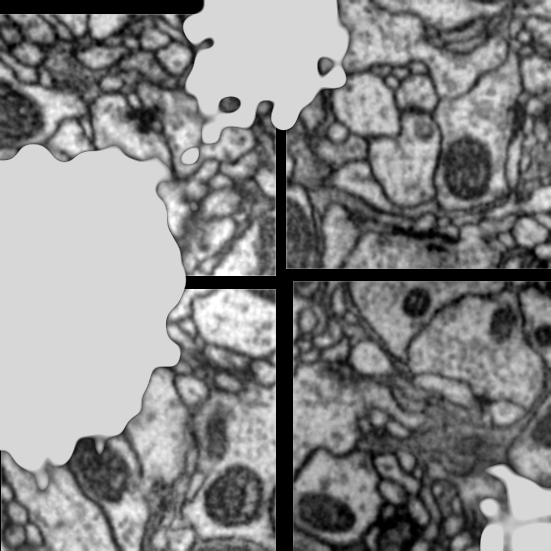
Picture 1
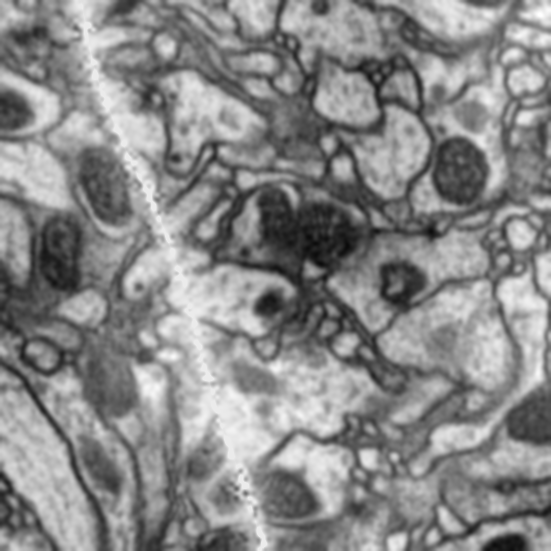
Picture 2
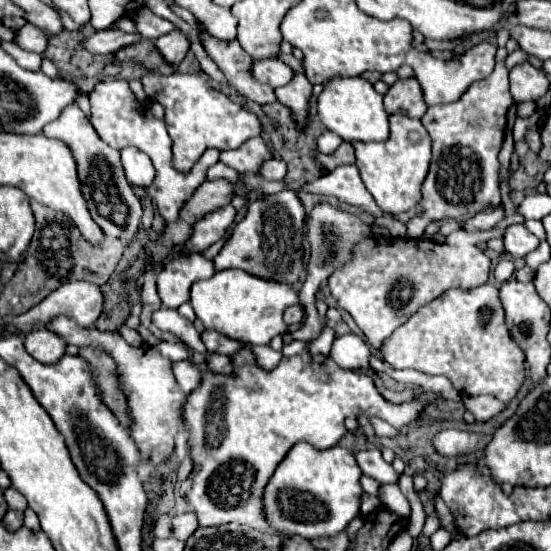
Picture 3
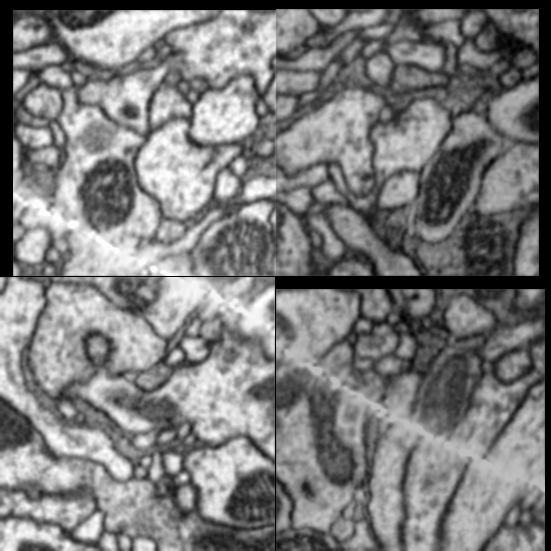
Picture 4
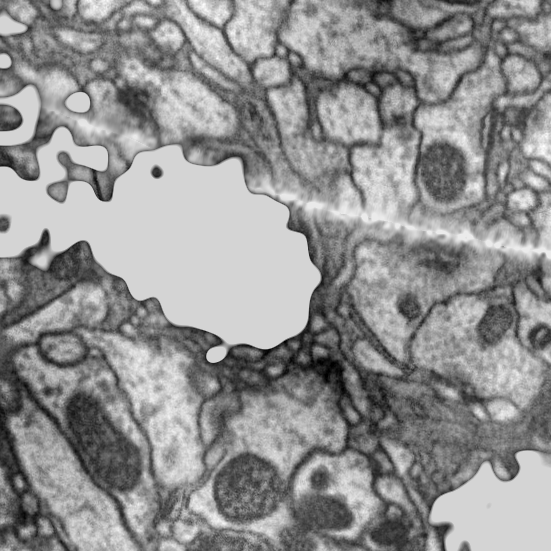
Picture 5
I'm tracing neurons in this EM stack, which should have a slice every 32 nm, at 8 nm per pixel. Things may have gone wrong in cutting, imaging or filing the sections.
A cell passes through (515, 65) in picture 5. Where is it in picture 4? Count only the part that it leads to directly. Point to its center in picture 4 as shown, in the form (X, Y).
(45, 102)

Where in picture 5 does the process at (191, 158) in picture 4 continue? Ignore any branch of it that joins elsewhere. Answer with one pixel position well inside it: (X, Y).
(387, 175)

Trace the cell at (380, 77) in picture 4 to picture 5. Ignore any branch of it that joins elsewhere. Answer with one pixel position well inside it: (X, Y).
(168, 34)

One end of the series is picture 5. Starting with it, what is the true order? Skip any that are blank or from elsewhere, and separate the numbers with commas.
5, 1, 3, 2, 4

